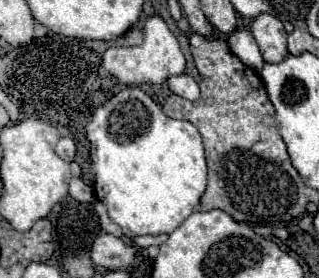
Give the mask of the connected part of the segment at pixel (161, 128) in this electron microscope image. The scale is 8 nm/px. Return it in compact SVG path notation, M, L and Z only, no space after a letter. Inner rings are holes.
M124 87L100 105L86 127L86 137L90 141L90 161L96 177L96 197L108 207L110 219L122 227L126 239L138 235L170 235L198 207L208 179L200 131L188 121L166 117L140 87Z

